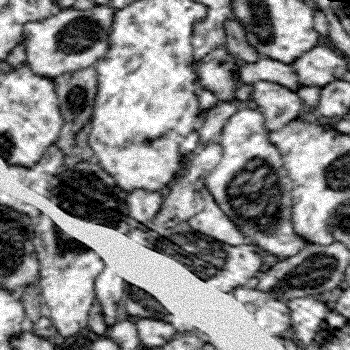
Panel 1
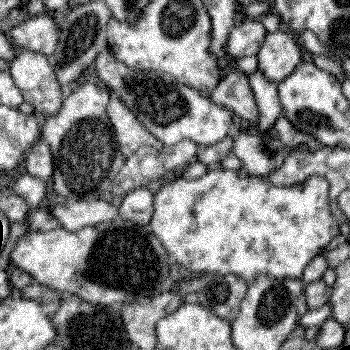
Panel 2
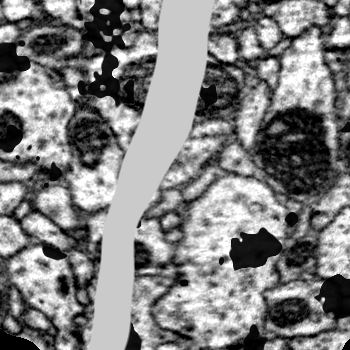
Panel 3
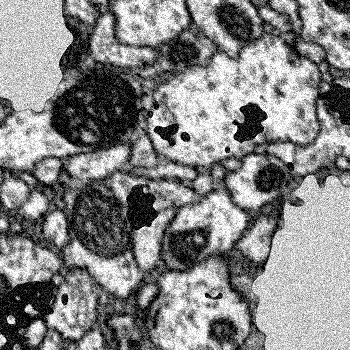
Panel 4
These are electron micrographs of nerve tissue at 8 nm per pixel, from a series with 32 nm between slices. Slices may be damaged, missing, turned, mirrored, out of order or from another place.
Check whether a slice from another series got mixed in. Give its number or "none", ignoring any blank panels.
none

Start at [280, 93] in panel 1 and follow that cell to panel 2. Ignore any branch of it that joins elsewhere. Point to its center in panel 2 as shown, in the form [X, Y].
[235, 91]

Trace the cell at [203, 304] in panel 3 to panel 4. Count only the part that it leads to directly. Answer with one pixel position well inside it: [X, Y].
[203, 116]

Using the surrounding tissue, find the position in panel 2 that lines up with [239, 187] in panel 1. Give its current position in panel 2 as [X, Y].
[163, 114]

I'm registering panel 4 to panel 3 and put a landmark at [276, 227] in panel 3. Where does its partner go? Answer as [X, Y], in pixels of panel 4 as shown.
[175, 89]

